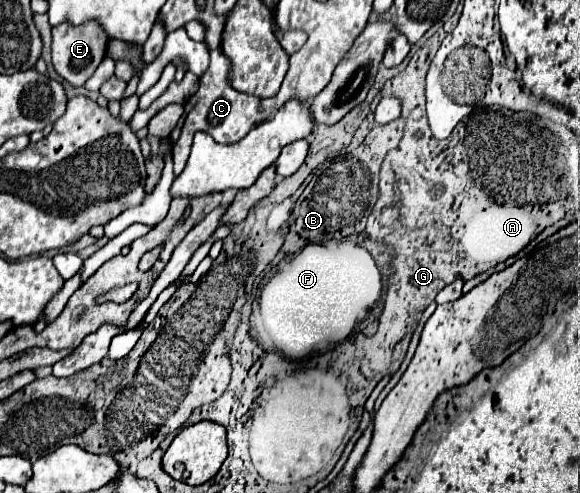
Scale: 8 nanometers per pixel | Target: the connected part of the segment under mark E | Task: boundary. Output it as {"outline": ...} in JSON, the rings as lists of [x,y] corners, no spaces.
{"outline":[[[85,21],[85,25],[69,25],[61,23],[53,27],[53,45],[51,45],[51,57],[55,71],[69,81],[71,85],[85,85],[85,81],[95,73],[99,63],[103,61],[109,45],[109,35],[97,21]]]}

